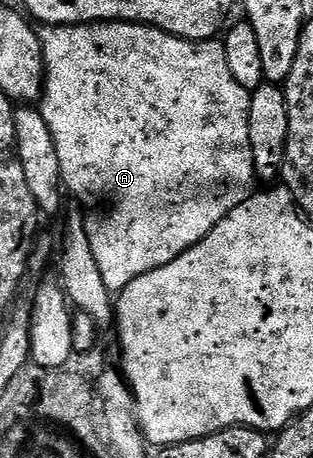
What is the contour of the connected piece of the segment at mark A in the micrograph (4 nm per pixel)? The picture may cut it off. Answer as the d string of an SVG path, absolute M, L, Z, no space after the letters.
M87 22L84 26L48 26L40 25L37 30L39 43L43 49L43 69L45 81L41 99L41 113L49 132L53 132L53 144L57 148L57 160L61 164L62 185L76 198L78 205L85 211L89 245L93 247L93 256L101 267L101 276L112 292L122 292L137 276L153 272L193 248L237 204L241 204L256 189L257 175L253 164L253 148L249 140L249 108L251 91L241 88L229 72L225 60L225 48L222 41L190 42L173 36L156 26L144 26L141 22Z

